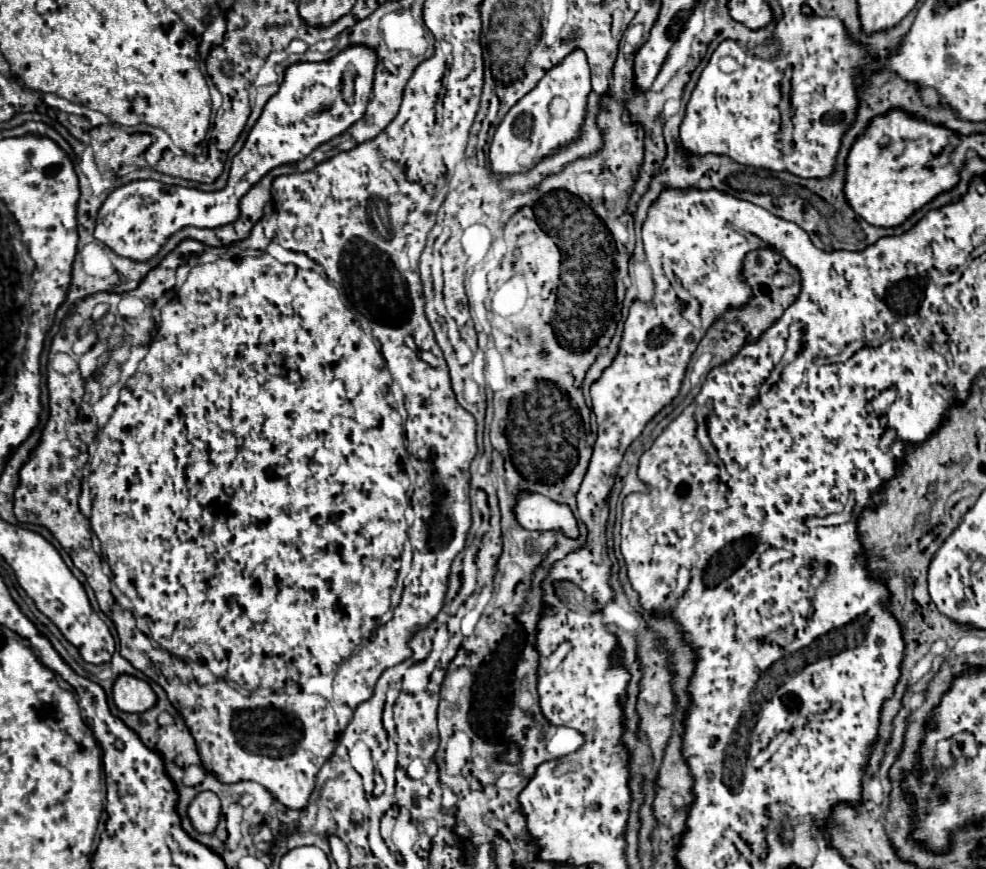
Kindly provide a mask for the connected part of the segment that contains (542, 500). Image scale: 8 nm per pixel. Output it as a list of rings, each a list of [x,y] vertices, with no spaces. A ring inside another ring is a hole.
[[[517,493],[513,515],[523,529],[563,529],[567,537],[577,538],[579,529],[572,510],[567,505],[557,505],[539,493]]]

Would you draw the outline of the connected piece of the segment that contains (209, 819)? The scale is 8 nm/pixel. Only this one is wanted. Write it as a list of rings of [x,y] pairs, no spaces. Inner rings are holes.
[[[213,791],[197,793],[197,797],[189,803],[187,815],[197,833],[213,833],[221,815],[219,797]]]

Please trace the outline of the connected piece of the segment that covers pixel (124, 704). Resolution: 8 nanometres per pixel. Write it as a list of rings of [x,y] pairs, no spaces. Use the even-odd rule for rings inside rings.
[[[119,675],[113,683],[113,701],[117,709],[127,713],[143,713],[151,709],[157,701],[149,683],[133,677],[133,675]]]

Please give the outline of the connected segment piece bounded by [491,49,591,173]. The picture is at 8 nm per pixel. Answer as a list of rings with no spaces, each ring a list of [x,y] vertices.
[[[583,49],[571,51],[559,65],[549,69],[545,77],[519,99],[505,115],[491,141],[491,167],[495,173],[521,173],[531,169],[539,159],[557,151],[559,145],[575,141],[581,133],[585,103],[591,91],[589,65]]]

